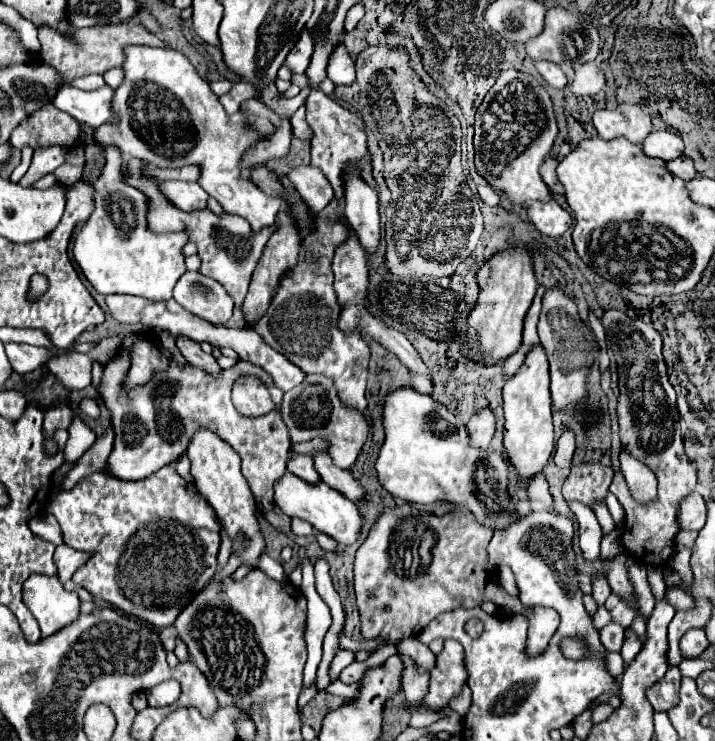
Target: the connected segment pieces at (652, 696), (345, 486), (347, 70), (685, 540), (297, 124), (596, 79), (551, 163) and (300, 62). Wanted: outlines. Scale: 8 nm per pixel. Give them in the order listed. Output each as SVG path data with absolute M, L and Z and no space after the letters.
M678 682L670 684L670 686L650 686L646 690L646 698L654 706L654 710L666 712L668 708L672 708L678 702L678 688L680 688Z
M318 450L312 454L314 460L314 468L320 474L320 478L330 484L334 490L338 490L340 494L344 494L348 500L362 500L362 486L352 478L352 474L348 470L340 470L334 466L334 462L330 460L328 452Z
M340 44L328 64L328 78L338 86L338 84L352 84L354 82L354 62L348 56L344 44Z
M682 530L682 534L676 538L676 544L678 546L686 546L690 550L694 550L694 542L698 538L698 532L692 532L692 530Z
M305 104L299 107L291 118L291 125L294 133L302 140L311 140L312 131L306 122L306 107Z
M582 64L574 68L574 80L568 88L574 96L592 96L604 88L604 82L604 74L596 64Z
M554 156L546 158L544 164L542 164L542 168L540 168L540 176L542 176L544 184L550 188L552 196L554 198L560 198L564 192L562 192L562 186L558 182L558 178L556 178L556 164L558 164L558 160Z
M304 30L302 36L300 36L300 40L298 40L298 44L296 44L296 46L290 50L290 54L286 56L286 66L288 66L292 72L296 72L296 74L304 74L306 66L310 64L312 48L314 48L312 38L310 38L310 34Z

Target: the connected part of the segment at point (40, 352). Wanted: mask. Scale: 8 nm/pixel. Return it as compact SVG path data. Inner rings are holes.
M6 344L6 354L18 374L32 372L48 362L48 348L34 348L24 344Z

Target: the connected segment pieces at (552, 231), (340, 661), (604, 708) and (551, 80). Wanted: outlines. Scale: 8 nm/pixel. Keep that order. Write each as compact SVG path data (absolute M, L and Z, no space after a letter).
M556 200L532 202L528 206L528 218L542 236L552 238L562 236L572 224L572 216L564 208L560 208Z
M340 650L338 656L334 658L330 665L330 676L332 676L332 681L339 678L341 671L347 667L349 664L355 661L356 654L349 650Z
M603 703L599 706L597 706L594 710L593 710L593 714L592 714L592 721L593 724L599 724L603 721L605 721L606 719L609 718L609 716L613 713L613 708L606 703Z
M544 60L534 62L534 66L536 66L538 74L544 78L544 82L546 82L546 84L550 84L552 88L563 89L564 86L568 84L568 80L566 80L564 72L562 72L556 64L552 64L552 62Z

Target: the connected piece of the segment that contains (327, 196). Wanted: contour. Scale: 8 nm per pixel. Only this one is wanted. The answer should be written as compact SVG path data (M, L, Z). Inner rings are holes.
M312 164L294 166L294 168L290 168L290 172L286 176L294 184L296 192L302 196L302 200L308 204L308 208L312 212L320 212L334 198L332 186L326 180L324 172Z

